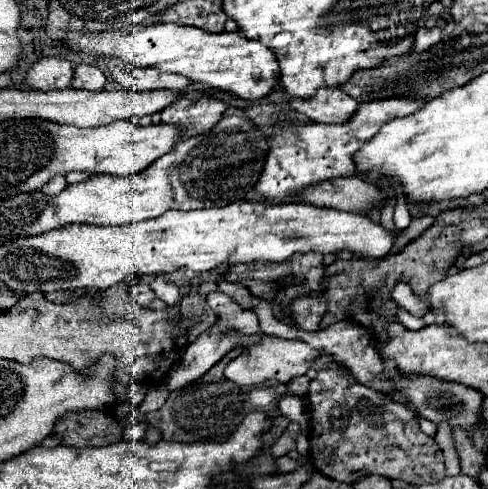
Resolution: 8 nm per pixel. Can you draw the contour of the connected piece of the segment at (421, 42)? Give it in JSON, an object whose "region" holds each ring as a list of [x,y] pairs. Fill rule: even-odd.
{"region":[[[438,26],[434,28],[418,28],[416,36],[414,36],[414,46],[412,52],[424,52],[430,50],[432,46],[436,46],[442,40],[442,30]]]}

